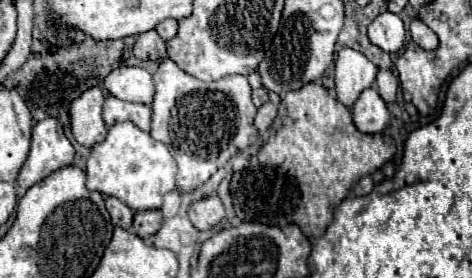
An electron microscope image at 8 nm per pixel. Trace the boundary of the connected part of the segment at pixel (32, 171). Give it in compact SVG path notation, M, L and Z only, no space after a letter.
M55 117L41 119L33 127L31 151L25 165L19 171L17 185L29 189L31 185L43 181L49 173L73 163L75 147L67 139L63 125Z

